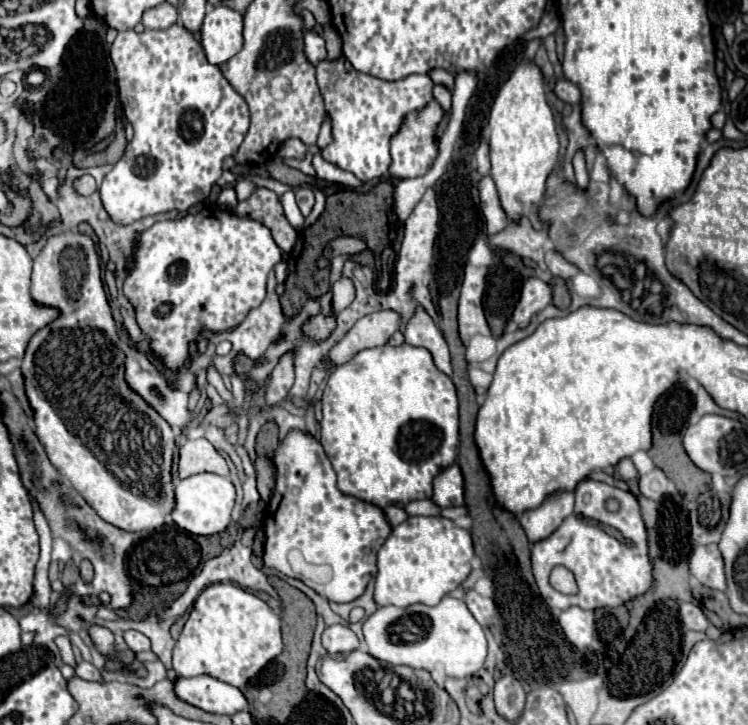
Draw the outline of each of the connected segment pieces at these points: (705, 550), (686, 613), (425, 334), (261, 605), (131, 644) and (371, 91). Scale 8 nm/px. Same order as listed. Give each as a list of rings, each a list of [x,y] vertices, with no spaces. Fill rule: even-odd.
[[[716,544],[710,546],[696,546],[690,556],[690,574],[708,588],[726,590],[726,576],[724,576],[724,562],[722,554]]]
[[[684,602],[680,606],[680,620],[682,620],[684,628],[688,628],[688,630],[700,630],[700,632],[704,632],[710,626],[710,622],[704,616],[702,608],[698,604],[694,604],[694,602]]]
[[[416,310],[414,318],[406,326],[404,338],[406,338],[406,344],[410,344],[410,346],[422,346],[422,348],[430,350],[438,370],[452,376],[448,344],[442,336],[440,328],[432,322],[432,318],[424,310]]]
[[[220,582],[220,584],[210,584],[194,602],[194,608],[174,646],[172,662],[174,662],[176,674],[182,678],[208,674],[208,676],[214,676],[236,688],[244,688],[280,652],[282,652],[280,616],[274,614],[266,602],[262,602],[258,596],[250,594],[248,590],[234,586],[232,582]]]
[[[126,630],[124,632],[124,642],[130,650],[134,652],[142,652],[142,650],[150,650],[150,640],[142,634],[142,632],[136,632],[136,630]]]
[[[344,54],[336,60],[322,60],[316,66],[316,78],[326,102],[326,114],[332,122],[332,142],[328,144],[332,154],[330,162],[352,172],[362,182],[386,176],[392,162],[390,140],[398,134],[406,114],[418,112],[434,100],[432,78],[426,74],[412,74],[398,82],[380,80],[354,70]]]

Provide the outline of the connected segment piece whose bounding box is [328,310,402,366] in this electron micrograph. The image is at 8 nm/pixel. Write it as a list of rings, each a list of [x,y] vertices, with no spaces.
[[[380,310],[380,312],[368,314],[350,328],[350,332],[330,350],[328,358],[336,366],[340,366],[350,358],[354,358],[364,348],[384,346],[388,338],[400,328],[400,322],[402,318],[396,310]]]

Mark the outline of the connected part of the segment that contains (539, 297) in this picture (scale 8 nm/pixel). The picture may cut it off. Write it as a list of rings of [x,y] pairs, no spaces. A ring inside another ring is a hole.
[[[530,278],[524,282],[520,300],[512,312],[512,320],[518,328],[526,328],[534,314],[538,314],[542,308],[546,308],[552,302],[552,292],[548,284],[540,278]]]

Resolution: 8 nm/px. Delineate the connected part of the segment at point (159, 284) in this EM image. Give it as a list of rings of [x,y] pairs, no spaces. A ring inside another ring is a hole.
[[[216,208],[188,214],[180,220],[156,222],[142,232],[136,264],[132,266],[132,260],[128,260],[130,276],[124,280],[122,290],[136,308],[136,320],[150,338],[154,354],[160,356],[170,370],[184,366],[190,358],[188,344],[194,342],[202,330],[230,330],[264,300],[268,272],[282,260],[282,250],[278,250],[270,232],[262,228],[264,226],[258,220],[240,218],[234,210]]]

